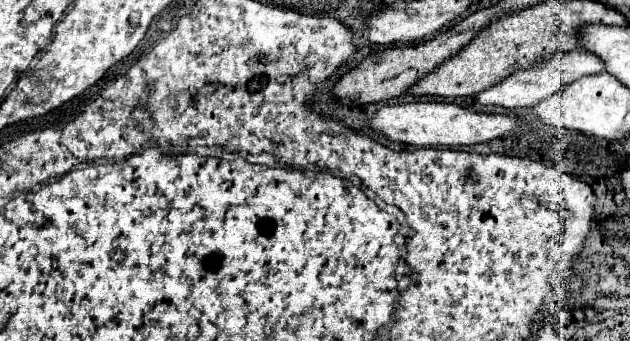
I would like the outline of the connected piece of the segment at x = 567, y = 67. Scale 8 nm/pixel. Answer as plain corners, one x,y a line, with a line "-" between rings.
571,51
571,53
555,53
553,57
549,57
543,63
537,63
529,69
517,71
511,77
503,79
499,85
481,91
477,95
477,101
481,101
483,105
499,105
499,107
507,107
507,109
515,109
515,107
533,107
535,103
555,95
555,91
559,91
563,85
573,83
575,79
581,79
583,75
595,75
603,71
603,59
595,59
595,55
591,55
589,51

